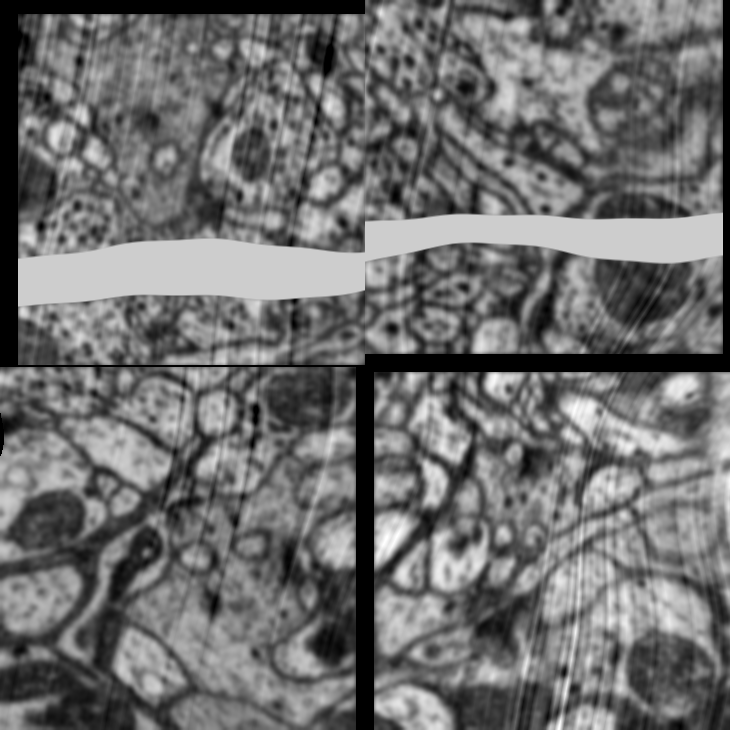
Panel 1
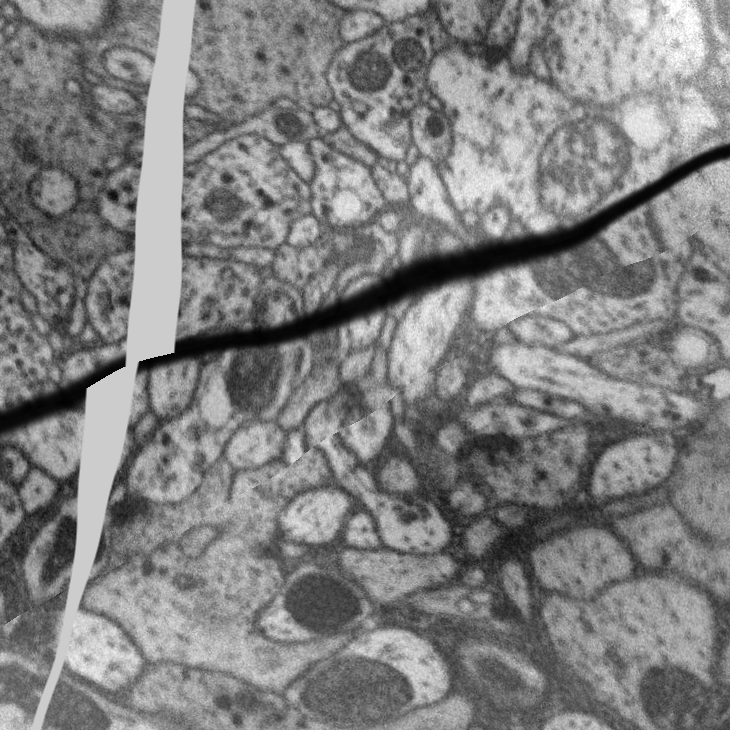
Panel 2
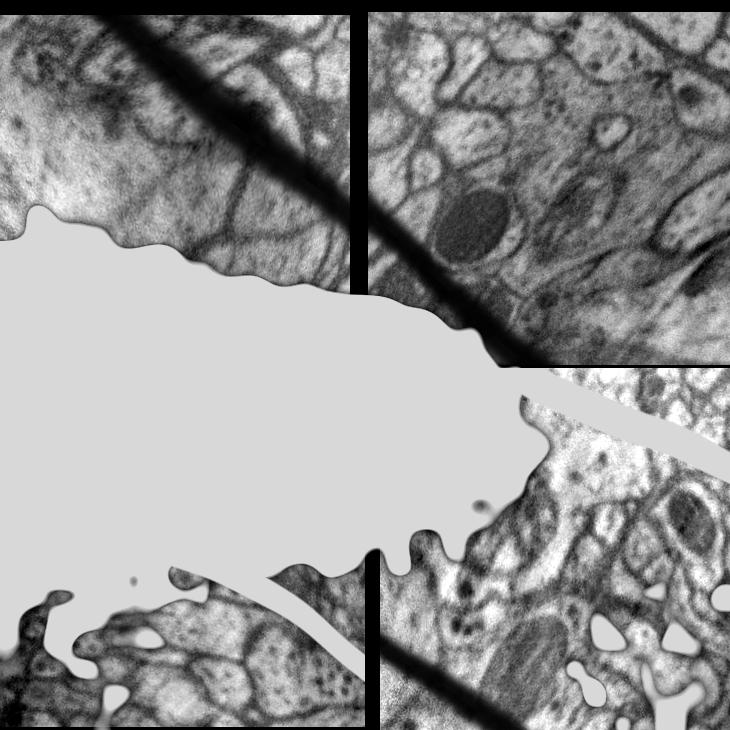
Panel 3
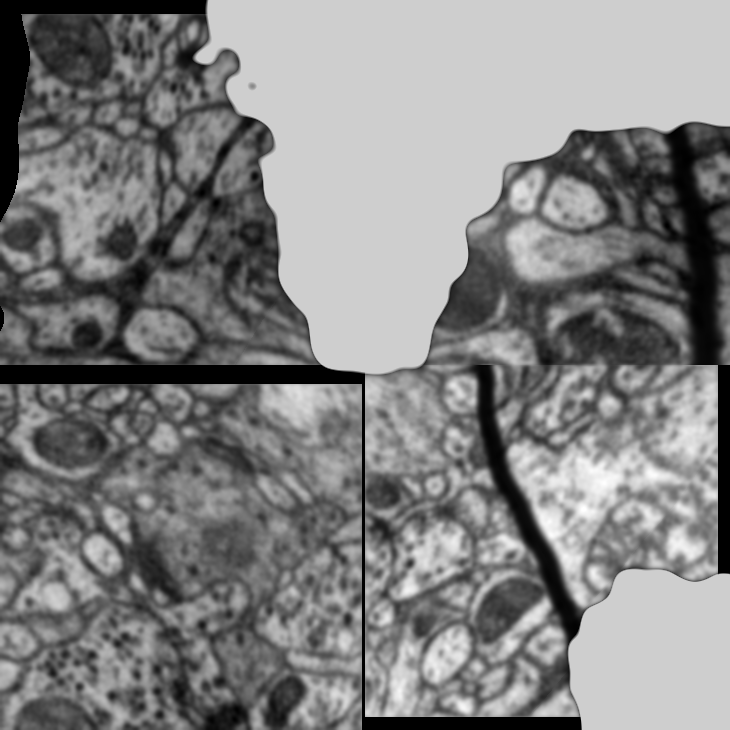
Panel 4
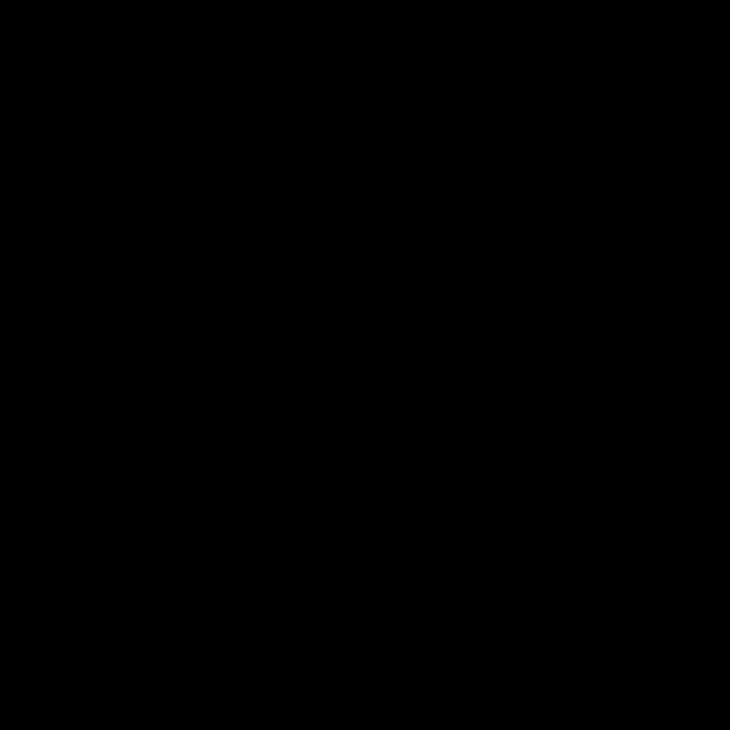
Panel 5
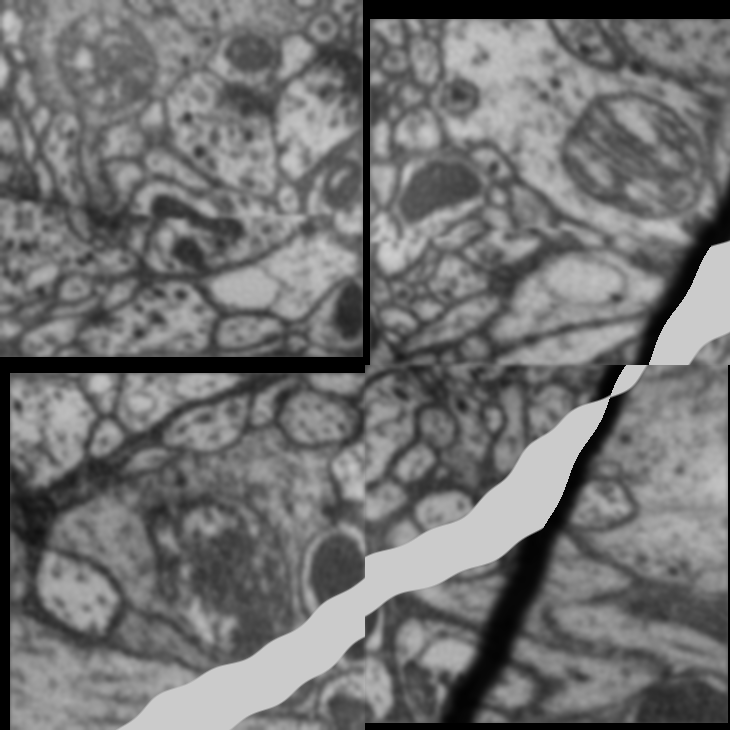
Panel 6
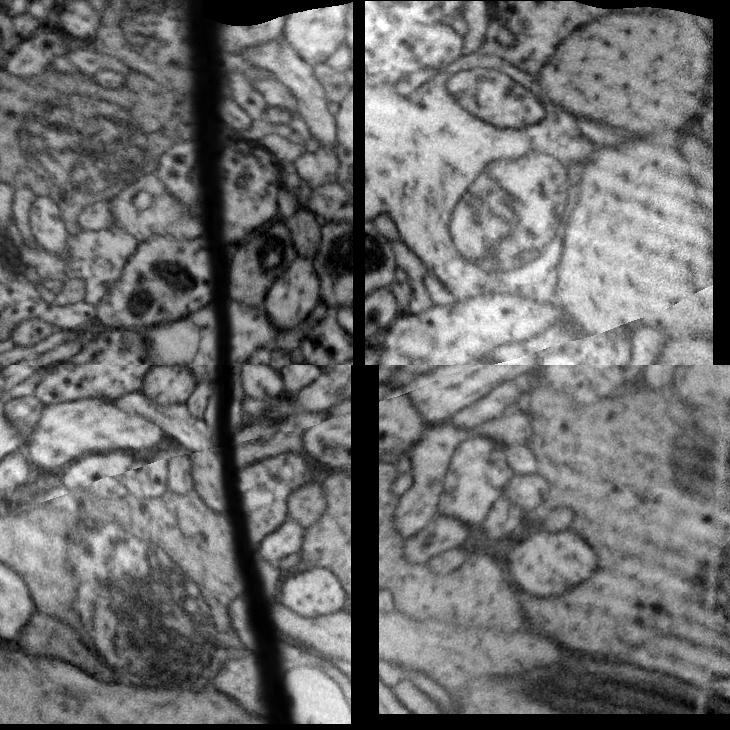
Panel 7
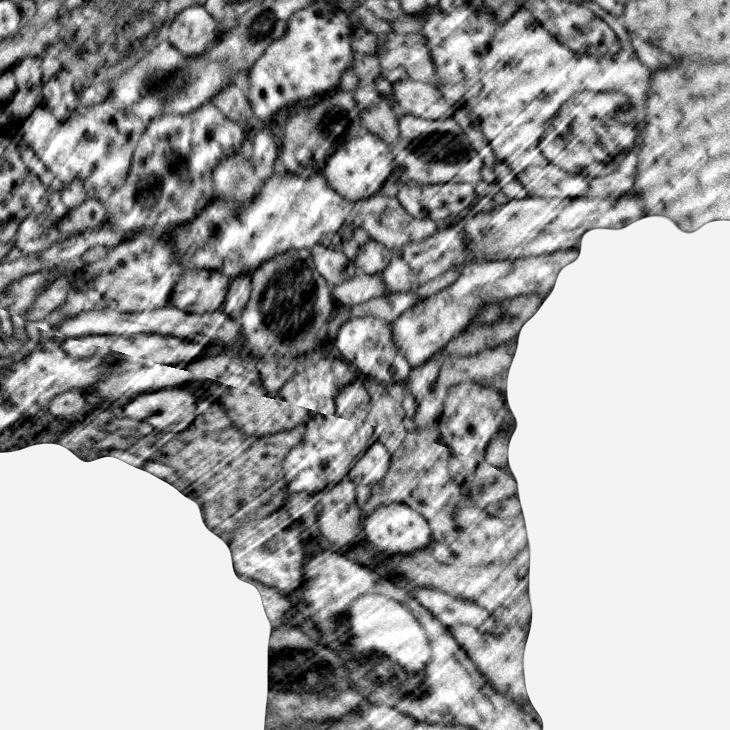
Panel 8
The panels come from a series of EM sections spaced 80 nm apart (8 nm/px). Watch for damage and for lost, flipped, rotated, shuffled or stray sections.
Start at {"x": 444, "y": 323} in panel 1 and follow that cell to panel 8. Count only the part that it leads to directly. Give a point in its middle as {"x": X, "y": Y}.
{"x": 334, "y": 268}

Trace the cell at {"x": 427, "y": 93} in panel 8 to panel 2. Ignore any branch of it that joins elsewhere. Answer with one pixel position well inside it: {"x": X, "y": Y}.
{"x": 395, "y": 190}

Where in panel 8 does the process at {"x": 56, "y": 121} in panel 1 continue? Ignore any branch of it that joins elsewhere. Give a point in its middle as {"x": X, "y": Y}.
{"x": 3, "y": 20}

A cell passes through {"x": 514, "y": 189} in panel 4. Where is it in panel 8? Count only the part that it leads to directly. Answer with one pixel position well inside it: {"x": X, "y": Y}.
{"x": 373, "y": 465}

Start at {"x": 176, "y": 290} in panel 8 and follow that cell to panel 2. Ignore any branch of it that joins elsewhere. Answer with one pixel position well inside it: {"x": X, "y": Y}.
{"x": 172, "y": 381}

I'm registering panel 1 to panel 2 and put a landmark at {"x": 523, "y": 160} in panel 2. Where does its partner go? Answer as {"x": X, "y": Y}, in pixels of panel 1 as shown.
{"x": 562, "y": 100}

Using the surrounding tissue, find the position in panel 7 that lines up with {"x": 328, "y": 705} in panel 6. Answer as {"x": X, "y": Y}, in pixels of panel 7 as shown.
{"x": 238, "y": 689}

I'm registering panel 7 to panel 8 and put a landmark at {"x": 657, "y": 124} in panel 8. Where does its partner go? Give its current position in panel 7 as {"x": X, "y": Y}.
{"x": 577, "y": 196}

